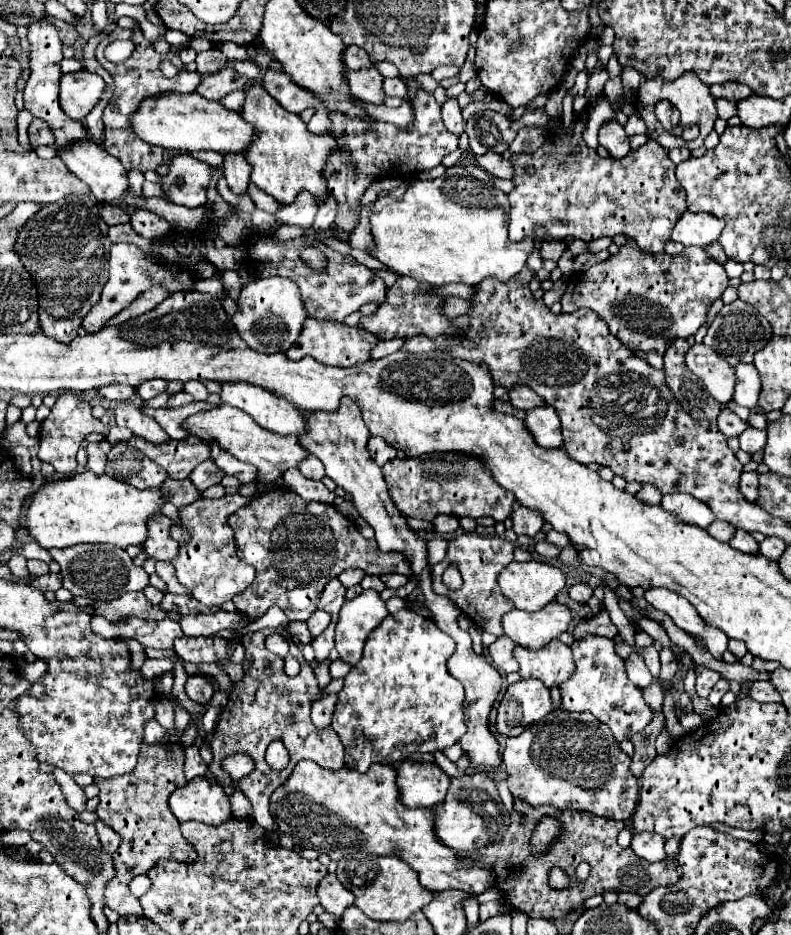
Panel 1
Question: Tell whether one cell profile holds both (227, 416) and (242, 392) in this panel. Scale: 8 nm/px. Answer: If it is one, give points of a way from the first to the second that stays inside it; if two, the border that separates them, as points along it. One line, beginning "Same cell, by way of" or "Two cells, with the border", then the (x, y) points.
Two cells, with the border (222, 402), (244, 411), (263, 429), (274, 431), (279, 435), (294, 435), (297, 437)

